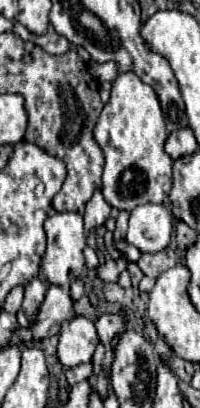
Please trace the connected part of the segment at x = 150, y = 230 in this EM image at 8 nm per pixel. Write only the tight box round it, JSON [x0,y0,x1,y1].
[127,203,173,253]

